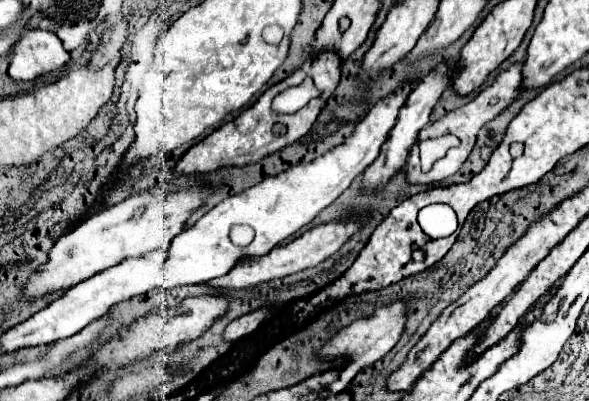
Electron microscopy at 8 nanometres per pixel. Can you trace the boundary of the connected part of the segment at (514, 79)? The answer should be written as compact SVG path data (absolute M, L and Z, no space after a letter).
M522 61L520 63L514 63L512 67L508 67L506 71L500 71L498 77L494 79L492 85L488 85L486 89L482 89L470 103L466 103L464 107L460 109L454 109L450 111L446 117L442 117L440 121L434 121L434 123L428 123L418 139L428 139L428 137L442 137L442 135L456 135L462 143L464 143L464 157L470 155L468 153L468 147L472 147L476 143L476 135L478 131L492 119L496 119L508 105L512 105L518 97L520 97L520 83L522 83Z

